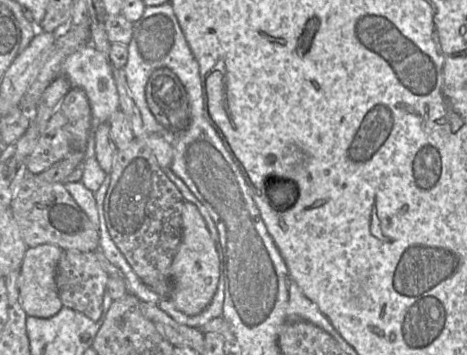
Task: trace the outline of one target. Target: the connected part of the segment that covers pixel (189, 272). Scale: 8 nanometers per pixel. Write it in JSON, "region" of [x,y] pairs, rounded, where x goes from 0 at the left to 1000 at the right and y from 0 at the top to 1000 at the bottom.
{"region":[[[398,563],[390,592],[390,670],[366,744],[366,780],[370,786],[370,820],[364,845],[383,876],[403,890],[430,882],[450,856],[465,817],[471,780],[471,730],[458,679],[422,583]]]}

